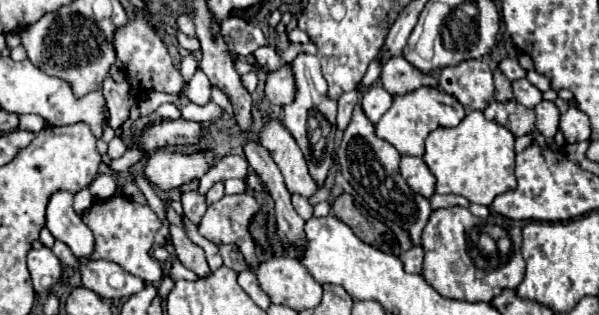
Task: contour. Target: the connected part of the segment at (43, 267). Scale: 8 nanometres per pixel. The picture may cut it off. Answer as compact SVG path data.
M50 248L32 250L28 254L28 270L32 276L32 284L36 294L46 294L62 276L62 264L52 254Z

